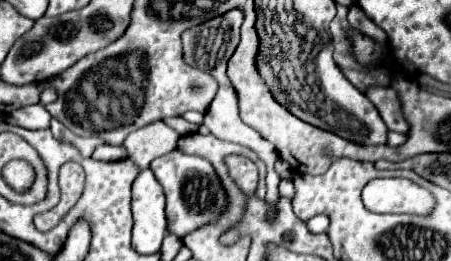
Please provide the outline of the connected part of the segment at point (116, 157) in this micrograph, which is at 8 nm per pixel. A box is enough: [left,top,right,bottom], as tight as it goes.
[92,144,127,162]

